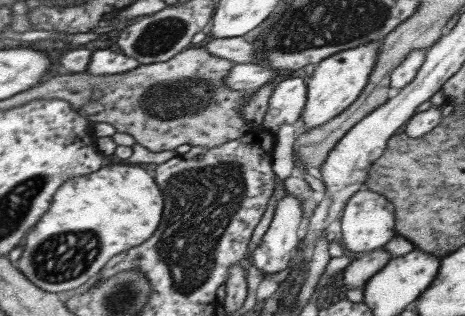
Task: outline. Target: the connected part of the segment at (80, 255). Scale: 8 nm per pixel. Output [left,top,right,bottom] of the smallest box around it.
[16,165,163,294]

